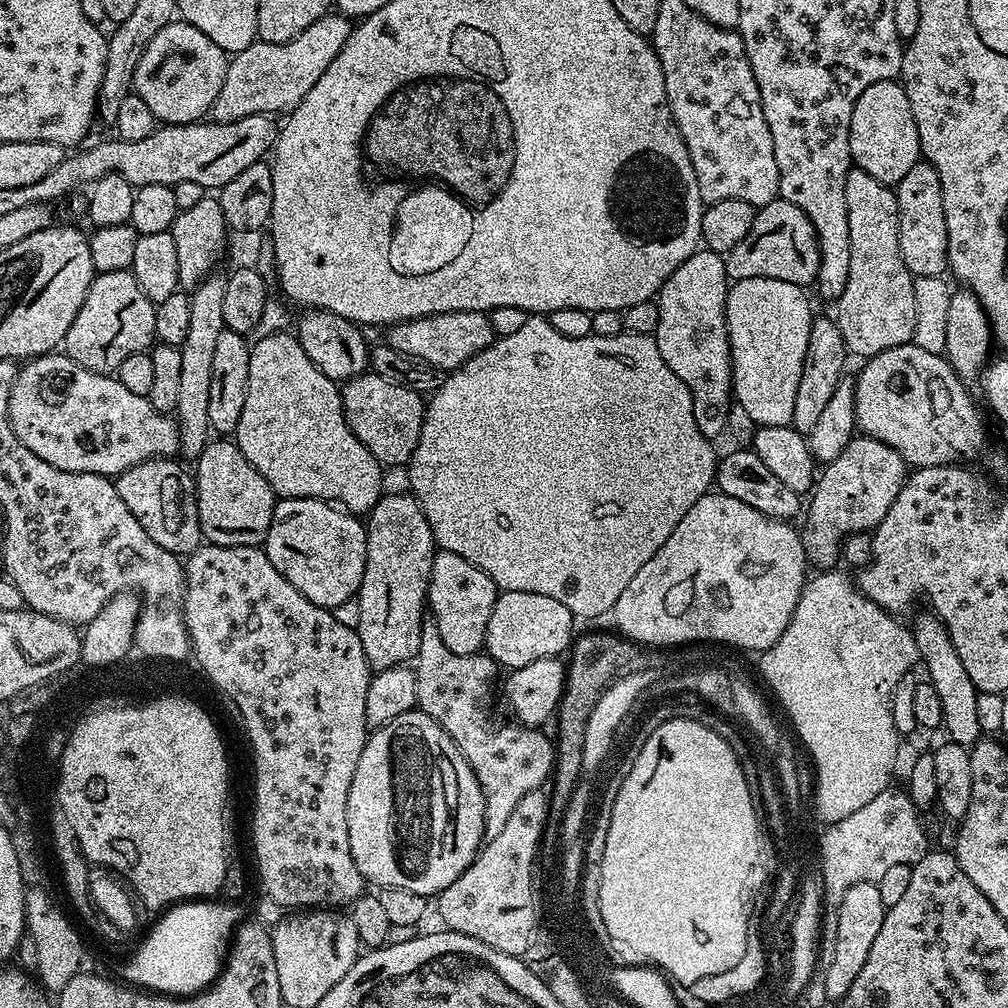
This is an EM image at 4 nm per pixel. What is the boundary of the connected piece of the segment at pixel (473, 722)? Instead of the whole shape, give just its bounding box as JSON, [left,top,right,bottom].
[414,618,553,840]

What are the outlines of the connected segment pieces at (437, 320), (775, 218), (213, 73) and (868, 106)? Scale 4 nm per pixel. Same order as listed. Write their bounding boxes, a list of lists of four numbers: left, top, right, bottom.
[[386,312,494,372],[724,199,820,286],[133,18,229,125],[850,79,921,186]]

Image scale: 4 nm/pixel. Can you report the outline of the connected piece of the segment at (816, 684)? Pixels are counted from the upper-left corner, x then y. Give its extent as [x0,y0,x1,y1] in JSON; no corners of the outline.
[759,570,920,825]

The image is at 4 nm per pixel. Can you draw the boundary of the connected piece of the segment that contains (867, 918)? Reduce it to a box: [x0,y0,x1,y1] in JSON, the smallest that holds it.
[825,882,886,1001]

